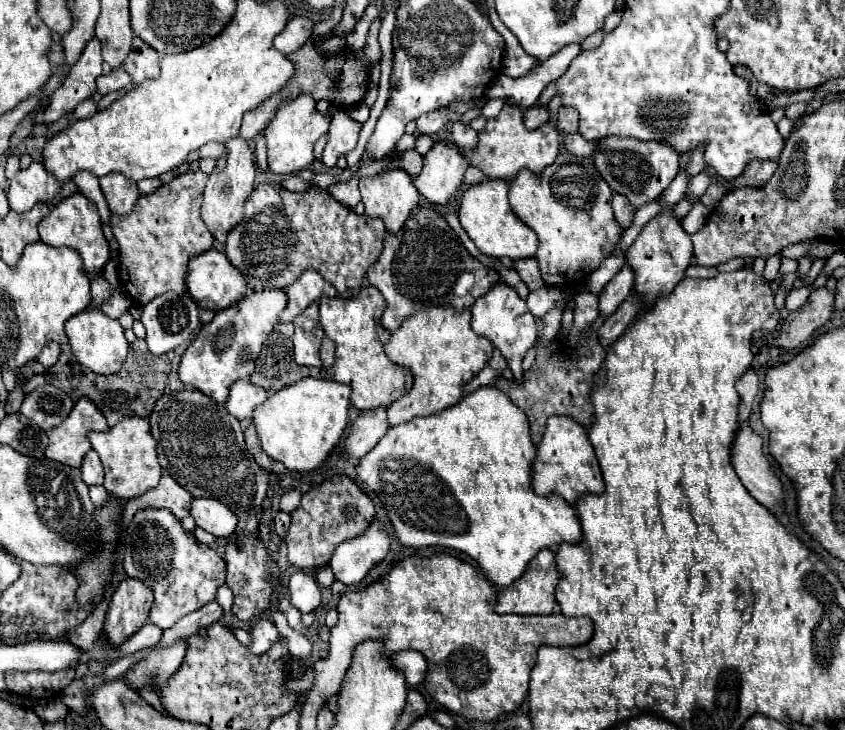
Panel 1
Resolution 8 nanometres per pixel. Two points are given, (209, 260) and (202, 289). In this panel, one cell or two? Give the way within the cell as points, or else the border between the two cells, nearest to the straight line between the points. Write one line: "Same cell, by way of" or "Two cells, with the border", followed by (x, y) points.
Same cell, by way of (202, 265)

